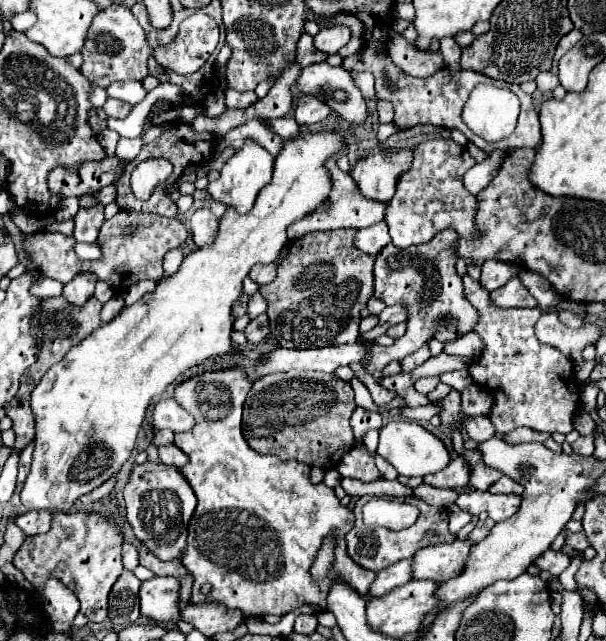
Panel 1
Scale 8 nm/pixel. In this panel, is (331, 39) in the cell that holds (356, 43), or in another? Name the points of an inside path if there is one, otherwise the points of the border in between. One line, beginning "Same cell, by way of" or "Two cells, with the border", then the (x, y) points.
Two cells, with the border (338, 53), (338, 50), (340, 50), (342, 46), (345, 46), (350, 41), (351, 36)

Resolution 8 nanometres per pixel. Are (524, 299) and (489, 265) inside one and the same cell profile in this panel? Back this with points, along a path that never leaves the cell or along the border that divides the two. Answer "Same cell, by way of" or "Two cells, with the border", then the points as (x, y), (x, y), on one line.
Two cells, with the border (489, 291), (501, 288), (506, 282), (519, 275)

